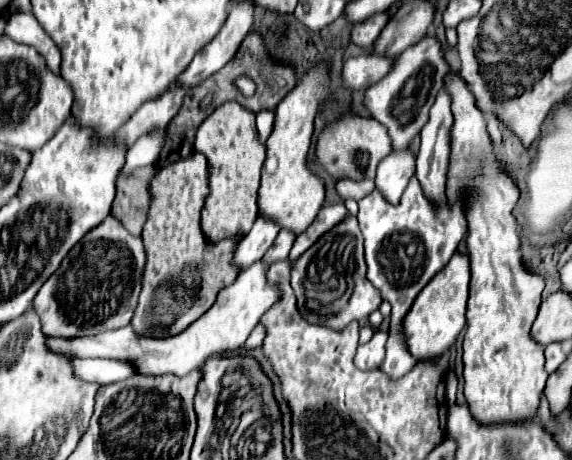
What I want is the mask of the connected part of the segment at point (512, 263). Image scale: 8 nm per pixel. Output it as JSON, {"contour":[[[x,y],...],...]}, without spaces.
{"contour":[[[451,71],[445,77],[445,87],[453,97],[451,111],[455,123],[451,129],[451,163],[447,173],[447,197],[467,197],[467,253],[471,259],[471,289],[467,303],[467,331],[463,337],[463,393],[473,417],[479,423],[503,423],[525,421],[537,415],[539,397],[547,383],[543,347],[531,337],[531,325],[541,305],[541,293],[545,281],[541,275],[529,271],[523,263],[519,223],[513,217],[513,207],[519,199],[519,191],[513,181],[499,169],[499,163],[491,151],[491,139],[487,133],[485,117],[475,107],[475,99],[467,85]]]}

